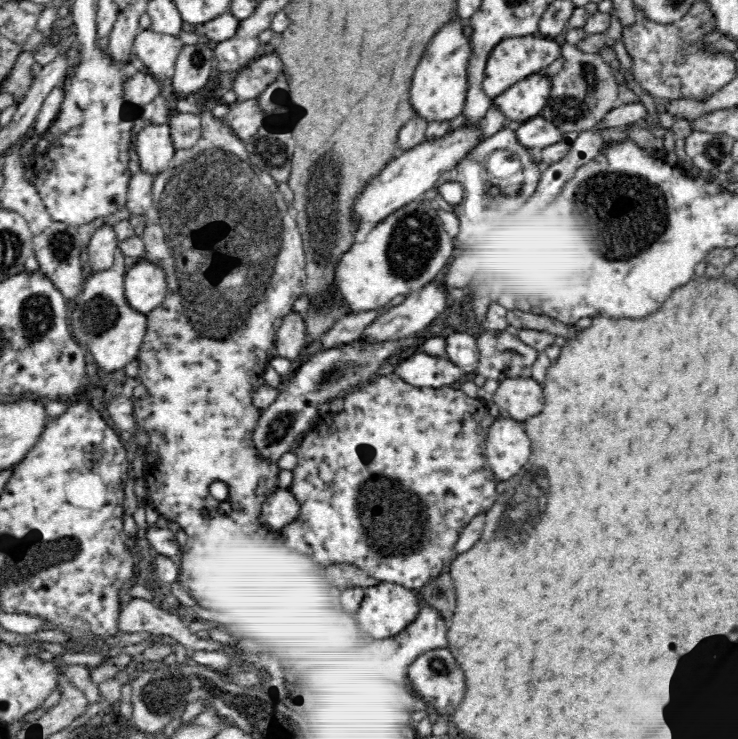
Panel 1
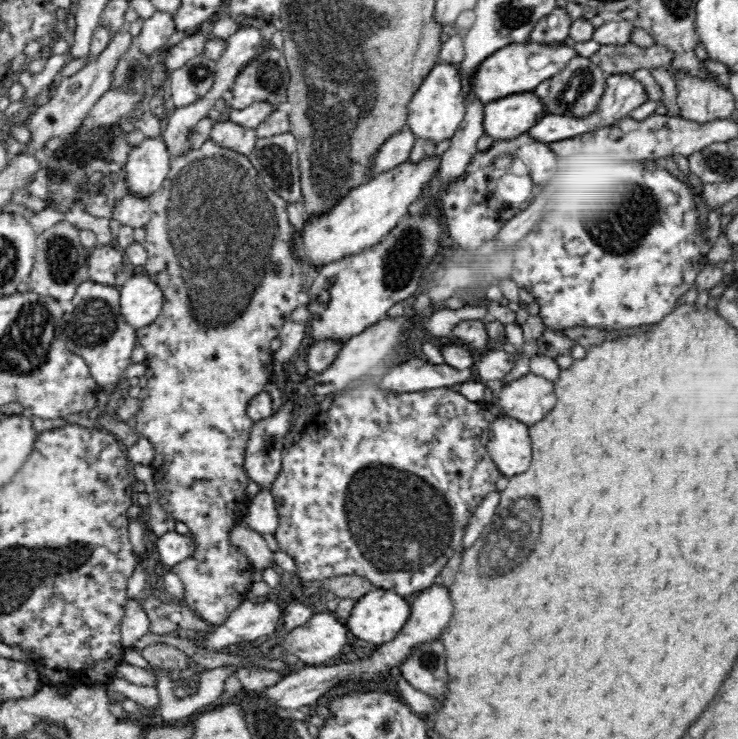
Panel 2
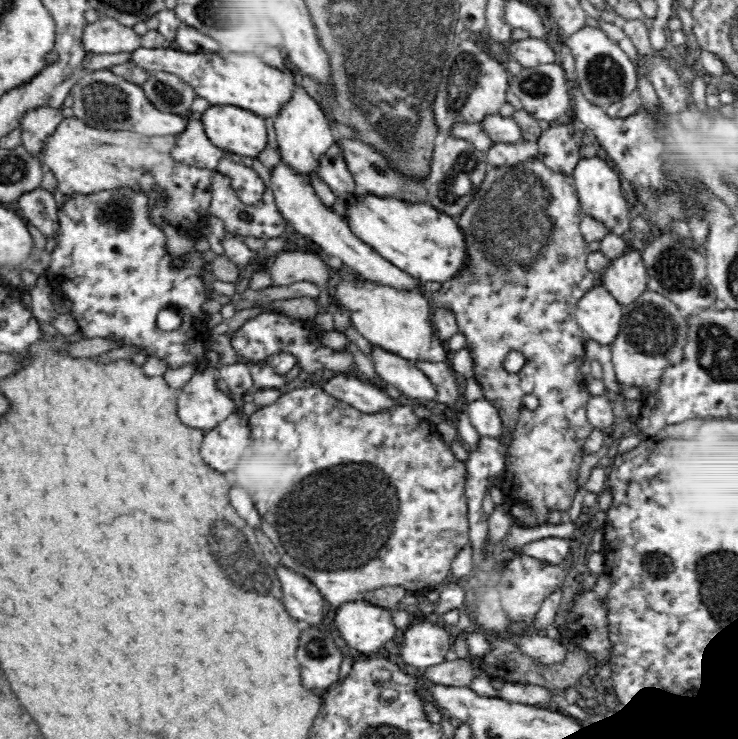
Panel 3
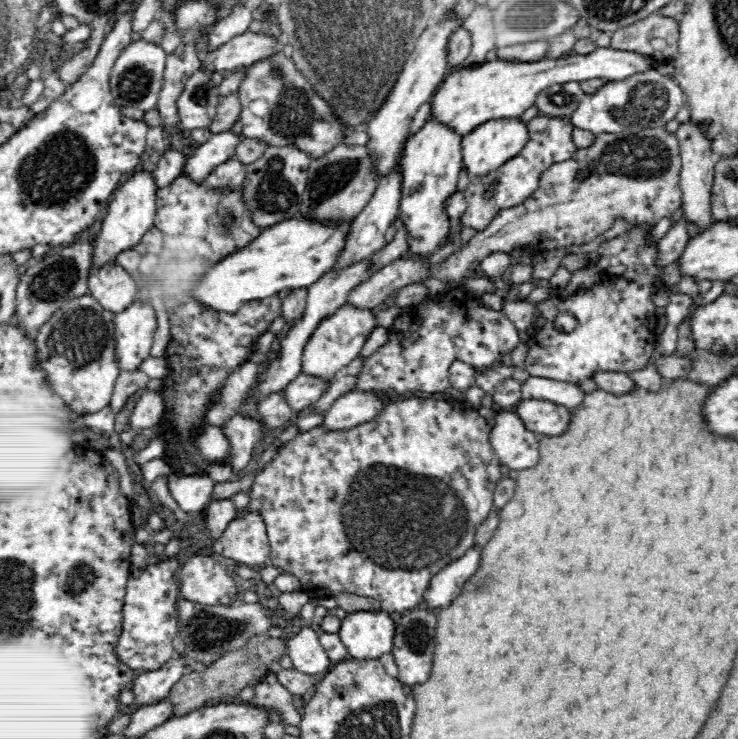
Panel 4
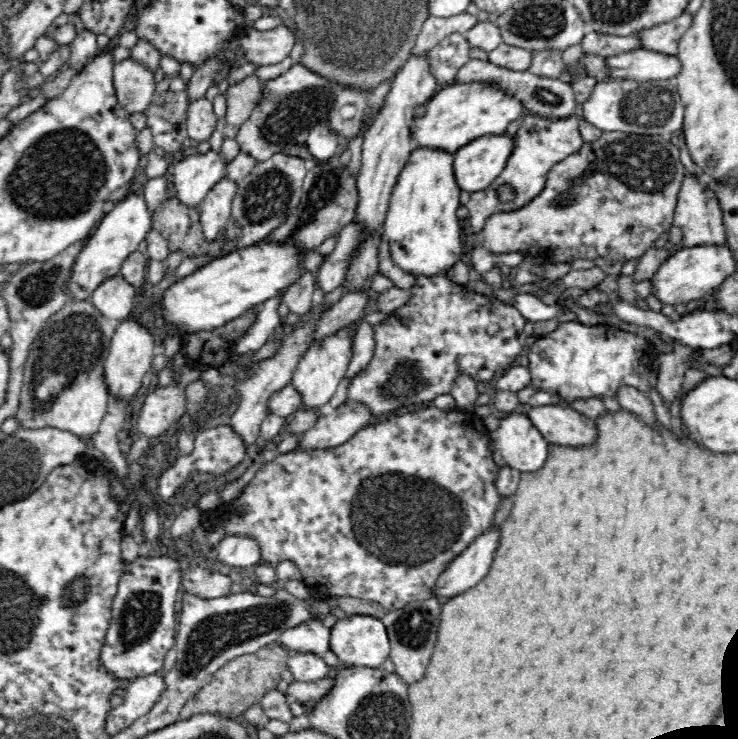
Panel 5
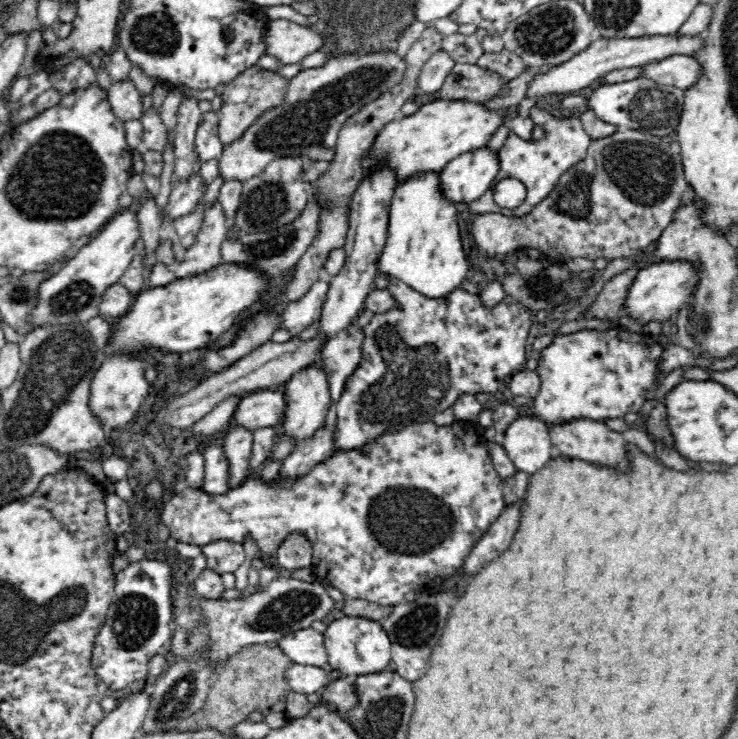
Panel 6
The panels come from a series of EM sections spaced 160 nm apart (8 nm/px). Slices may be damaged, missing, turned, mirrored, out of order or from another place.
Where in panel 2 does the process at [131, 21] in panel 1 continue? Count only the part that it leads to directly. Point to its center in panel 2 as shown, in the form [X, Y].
[60, 119]

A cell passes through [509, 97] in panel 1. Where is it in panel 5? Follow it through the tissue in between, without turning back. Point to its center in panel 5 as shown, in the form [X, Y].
[475, 167]

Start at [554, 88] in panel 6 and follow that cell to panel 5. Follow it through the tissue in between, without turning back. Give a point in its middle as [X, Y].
[595, 44]

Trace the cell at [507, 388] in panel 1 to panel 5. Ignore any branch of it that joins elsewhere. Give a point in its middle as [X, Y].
[559, 425]

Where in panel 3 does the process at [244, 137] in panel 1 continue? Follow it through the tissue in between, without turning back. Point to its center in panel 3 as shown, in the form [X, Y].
[501, 156]

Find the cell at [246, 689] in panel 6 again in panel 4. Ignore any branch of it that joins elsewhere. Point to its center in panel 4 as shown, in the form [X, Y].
[228, 676]

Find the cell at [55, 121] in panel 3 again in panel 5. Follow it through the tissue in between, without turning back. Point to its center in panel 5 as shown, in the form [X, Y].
[699, 218]

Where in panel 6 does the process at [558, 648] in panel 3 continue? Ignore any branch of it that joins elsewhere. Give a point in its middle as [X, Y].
[125, 723]

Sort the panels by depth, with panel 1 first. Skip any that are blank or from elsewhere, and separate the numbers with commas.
1, 2, 3, 4, 5, 6

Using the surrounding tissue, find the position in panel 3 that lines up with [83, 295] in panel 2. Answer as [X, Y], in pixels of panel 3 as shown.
[654, 295]

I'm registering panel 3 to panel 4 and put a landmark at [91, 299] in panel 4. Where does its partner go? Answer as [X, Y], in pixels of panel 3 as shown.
[646, 299]

